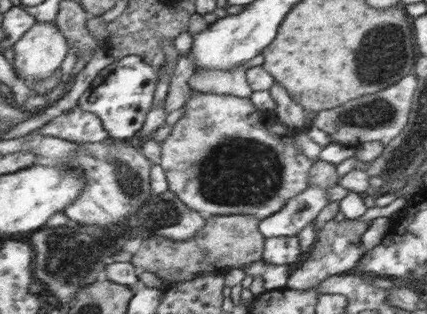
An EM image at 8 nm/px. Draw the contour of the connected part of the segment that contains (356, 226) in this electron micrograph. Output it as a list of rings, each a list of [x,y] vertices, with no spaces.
[[[333,219],[327,221],[321,229],[315,232],[315,240],[308,249],[307,259],[303,265],[291,273],[287,288],[295,289],[295,291],[309,291],[309,289],[315,289],[326,277],[355,272],[359,260],[365,254],[361,241],[369,222],[347,219],[342,222],[335,222]]]

